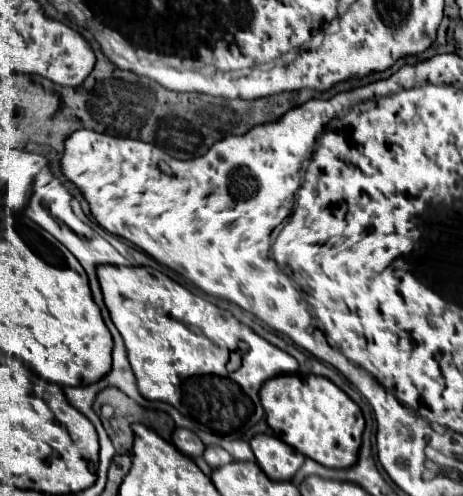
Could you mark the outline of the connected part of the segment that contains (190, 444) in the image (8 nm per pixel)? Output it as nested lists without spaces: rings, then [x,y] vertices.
[[[176,428],[172,432],[172,444],[176,448],[180,448],[182,454],[186,454],[190,458],[196,458],[196,456],[200,456],[204,452],[202,440],[192,430],[188,430],[188,428]]]

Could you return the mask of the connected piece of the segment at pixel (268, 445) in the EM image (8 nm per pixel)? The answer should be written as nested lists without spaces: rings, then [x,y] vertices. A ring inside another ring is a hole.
[[[256,434],[250,440],[258,466],[270,480],[292,480],[306,456],[276,436]]]

